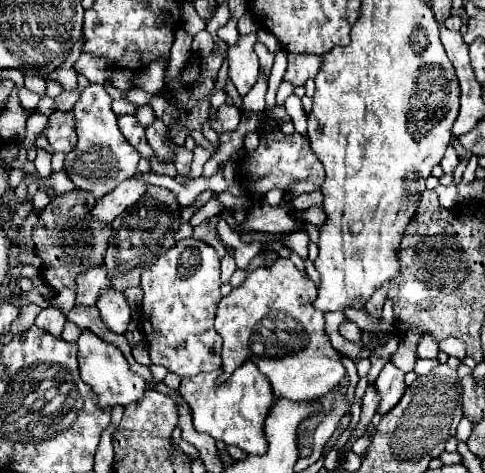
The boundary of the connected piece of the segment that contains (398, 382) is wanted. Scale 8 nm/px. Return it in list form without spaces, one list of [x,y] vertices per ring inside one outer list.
[[[387,363],[383,367],[383,371],[379,373],[377,381],[375,381],[375,389],[377,393],[381,395],[381,401],[379,401],[379,407],[377,407],[377,413],[385,415],[387,411],[391,411],[399,399],[403,397],[405,393],[405,381],[403,381],[403,371],[399,371],[393,363]]]

